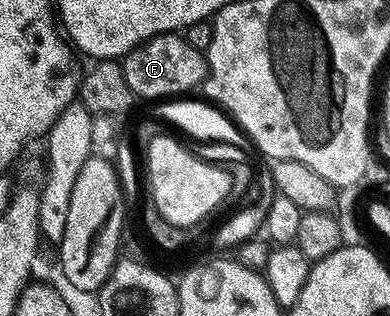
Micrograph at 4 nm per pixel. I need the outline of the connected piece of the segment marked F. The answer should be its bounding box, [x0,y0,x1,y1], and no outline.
[122,32,208,101]

